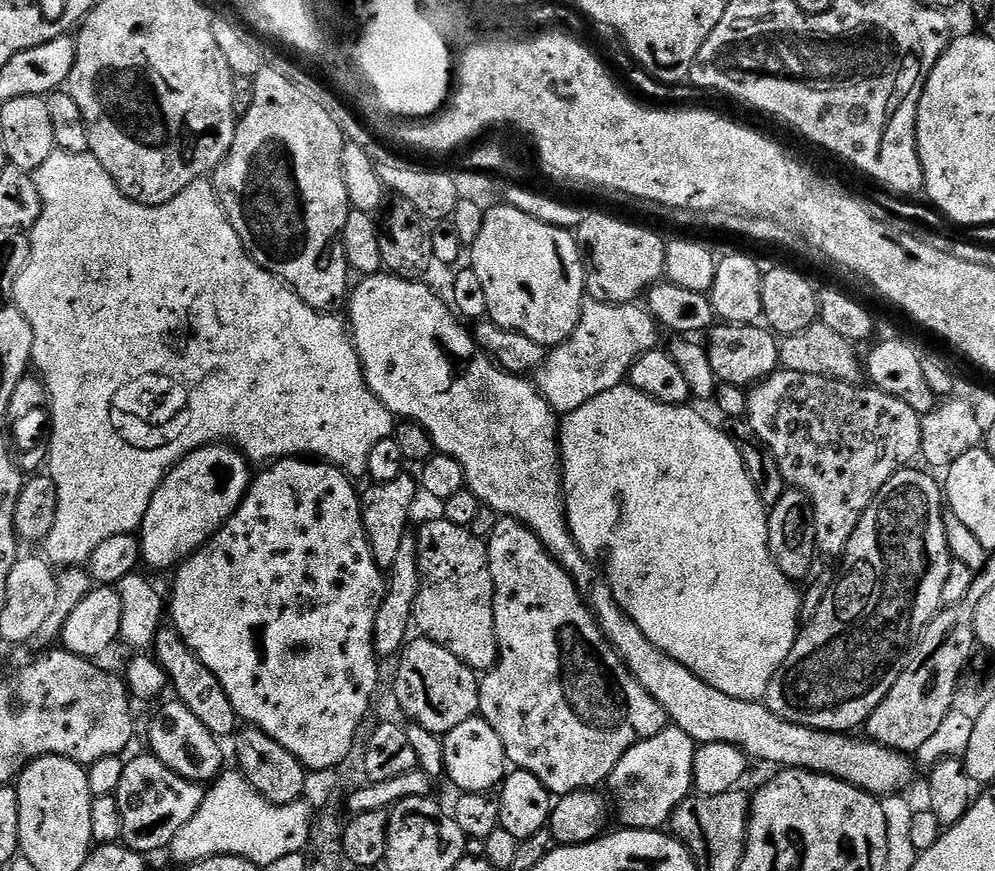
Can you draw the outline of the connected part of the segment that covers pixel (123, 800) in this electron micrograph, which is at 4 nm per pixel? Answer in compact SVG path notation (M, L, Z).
M145 754L128 760L114 793L119 813L122 814L121 841L141 854L169 847L174 834L201 806L205 791L201 783L174 775L156 756Z

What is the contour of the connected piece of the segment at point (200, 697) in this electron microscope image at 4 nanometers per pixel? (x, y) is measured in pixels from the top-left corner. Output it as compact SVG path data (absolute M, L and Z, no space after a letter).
M159 629L152 645L152 654L167 674L169 685L175 690L173 692L175 697L181 704L186 705L211 733L217 738L225 738L224 736L231 737L237 731L238 717L229 696L222 690L216 675L186 647L184 640L177 635L175 629Z

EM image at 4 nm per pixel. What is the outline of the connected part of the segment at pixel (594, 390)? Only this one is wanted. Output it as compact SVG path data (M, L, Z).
M585 299L580 311L580 325L570 338L545 355L544 363L535 373L534 383L553 412L573 412L578 406L590 402L590 398L598 398L598 394L606 394L606 390L621 387L632 371L632 363L644 352L653 351L659 345L656 343L660 335L662 332L655 318L639 303L603 304Z

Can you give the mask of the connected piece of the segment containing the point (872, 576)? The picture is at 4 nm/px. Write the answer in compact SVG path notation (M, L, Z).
M916 466L901 468L899 472L892 475L890 482L886 482L886 486L882 486L882 490L878 490L874 502L870 502L867 510L860 515L858 526L854 530L850 542L844 548L842 563L844 563L844 568L848 573L841 580L839 577L833 583L832 589L826 594L826 598L822 598L822 606L818 606L818 614L814 614L814 618L807 621L806 627L797 635L796 645L790 650L784 667L777 670L772 676L767 699L769 701L780 700L778 714L782 719L801 724L807 728L814 728L817 732L834 732L837 734L851 733L856 730L852 728L858 727L859 724L860 727L867 725L870 714L874 714L874 710L882 702L882 698L886 698L886 694L890 694L890 690L894 686L894 682L898 682L902 670L908 668L910 653L920 643L920 636L924 633L924 627L942 611L942 605L945 603L945 601L943 602L944 587L948 584L948 575L951 574L952 568L954 569L950 545L946 542L945 504L946 496L942 491L941 481L939 484L934 477L919 472Z

